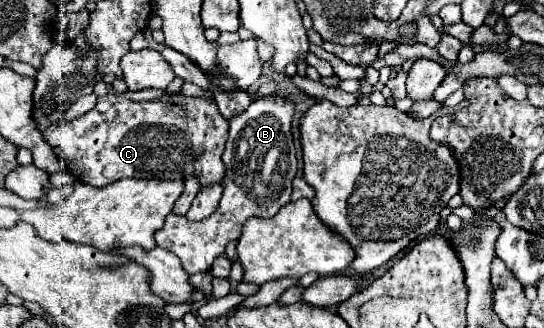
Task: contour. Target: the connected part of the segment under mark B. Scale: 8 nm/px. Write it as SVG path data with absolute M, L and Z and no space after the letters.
M266 96L252 102L244 114L228 118L230 130L222 156L226 176L222 180L224 192L220 206L202 222L170 212L164 226L154 236L160 248L174 252L182 260L186 274L208 272L212 262L224 254L226 244L240 238L240 230L248 218L272 218L286 202L290 202L292 180L296 176L296 148L290 132L292 114L294 106L290 102L280 96Z

